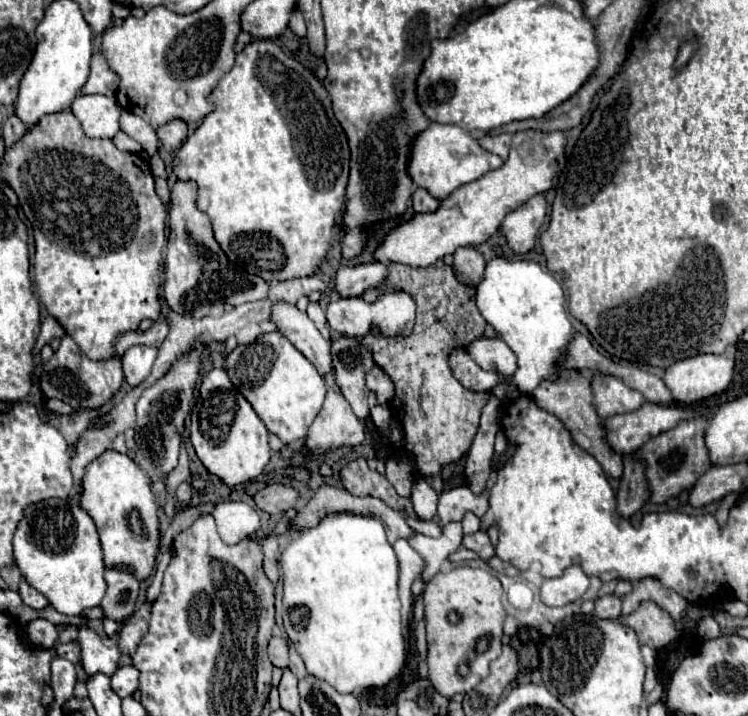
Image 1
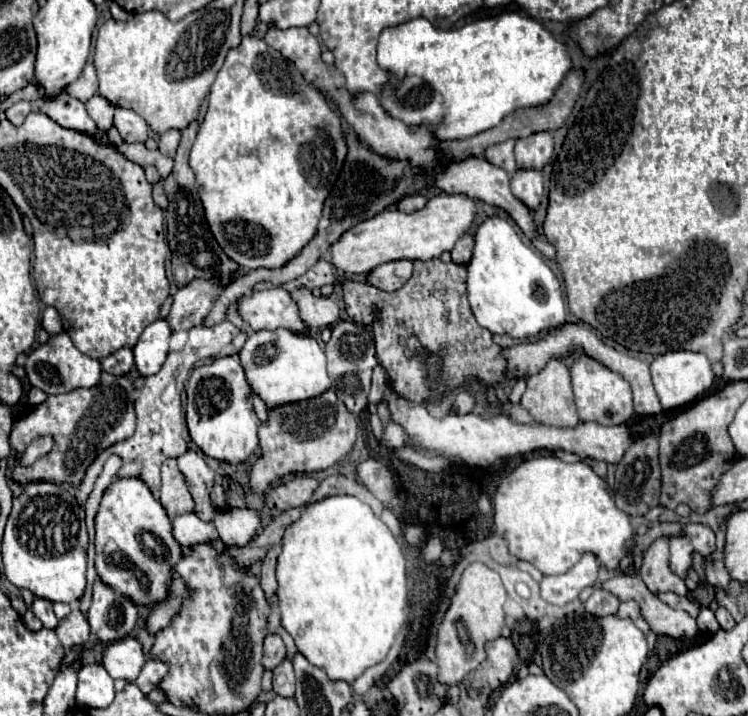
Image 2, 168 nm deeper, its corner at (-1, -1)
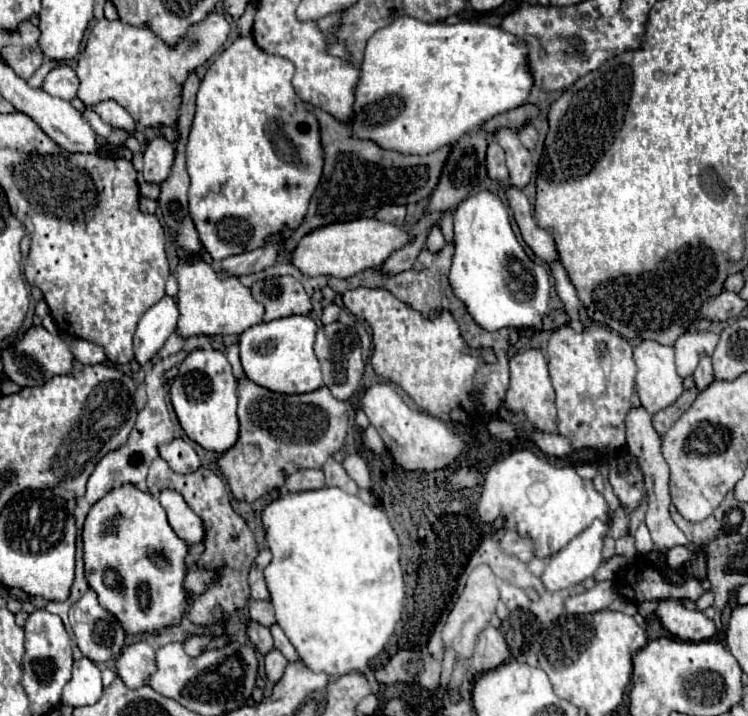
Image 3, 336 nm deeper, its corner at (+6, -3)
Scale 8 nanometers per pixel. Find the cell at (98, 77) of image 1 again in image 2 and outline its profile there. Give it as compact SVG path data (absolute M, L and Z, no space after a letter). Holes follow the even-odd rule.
M89 61L85 67L83 67L83 73L79 79L75 79L73 83L69 83L65 87L65 91L71 95L71 97L77 97L79 101L87 101L89 97L97 95L97 75L95 75L95 67L93 63Z

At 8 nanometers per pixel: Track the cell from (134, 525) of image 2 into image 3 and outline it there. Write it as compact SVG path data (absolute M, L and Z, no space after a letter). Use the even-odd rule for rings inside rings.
M122 485L106 493L88 513L84 531L84 569L88 585L96 591L98 601L118 617L126 633L156 633L182 619L188 605L184 591L184 557L188 553L186 543L172 531L166 519L166 511L158 499L150 493L138 491L134 485Z

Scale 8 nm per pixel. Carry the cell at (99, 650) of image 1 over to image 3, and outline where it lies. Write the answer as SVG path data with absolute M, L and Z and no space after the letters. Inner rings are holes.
M146 641L132 643L114 659L116 675L132 689L146 683L146 677L156 669L154 667L154 649Z

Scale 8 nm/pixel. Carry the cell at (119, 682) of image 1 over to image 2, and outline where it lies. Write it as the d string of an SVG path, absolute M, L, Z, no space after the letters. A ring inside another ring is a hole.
M147 659L143 671L139 673L139 677L133 681L135 685L139 685L139 689L143 693L149 693L153 691L155 687L159 687L159 683L163 681L163 677L167 675L169 671L169 665L165 661L159 661L159 659Z

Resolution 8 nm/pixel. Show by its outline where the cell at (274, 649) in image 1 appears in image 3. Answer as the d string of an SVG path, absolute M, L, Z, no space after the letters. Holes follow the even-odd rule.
M252 621L246 631L248 631L248 637L250 637L250 641L254 643L254 647L256 647L256 651L260 655L266 655L266 653L270 653L274 649L274 639L272 639L268 627L262 627L262 625Z

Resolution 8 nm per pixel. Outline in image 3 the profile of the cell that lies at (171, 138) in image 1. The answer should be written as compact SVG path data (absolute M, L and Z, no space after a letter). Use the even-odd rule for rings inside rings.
M156 135L146 151L144 151L144 179L162 183L170 175L170 167L174 161L174 143L168 141L164 135Z

